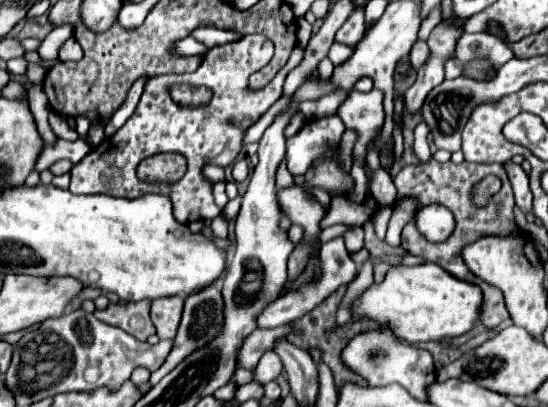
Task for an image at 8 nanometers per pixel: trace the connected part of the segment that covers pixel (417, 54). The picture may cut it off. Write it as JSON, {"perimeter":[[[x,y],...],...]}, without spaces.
{"perimeter":[[[418,39],[418,41],[416,41],[416,45],[414,45],[414,47],[412,47],[412,51],[410,51],[410,61],[412,61],[412,67],[414,67],[414,69],[420,69],[420,67],[426,63],[428,55],[430,55],[430,51],[428,51],[426,41]]]}

